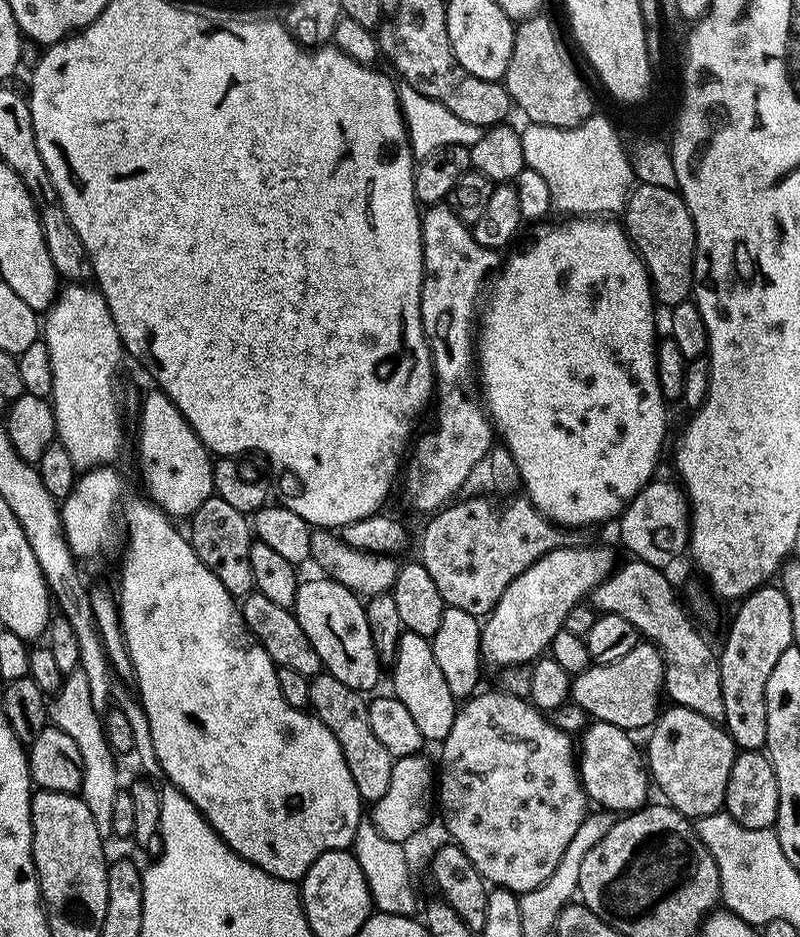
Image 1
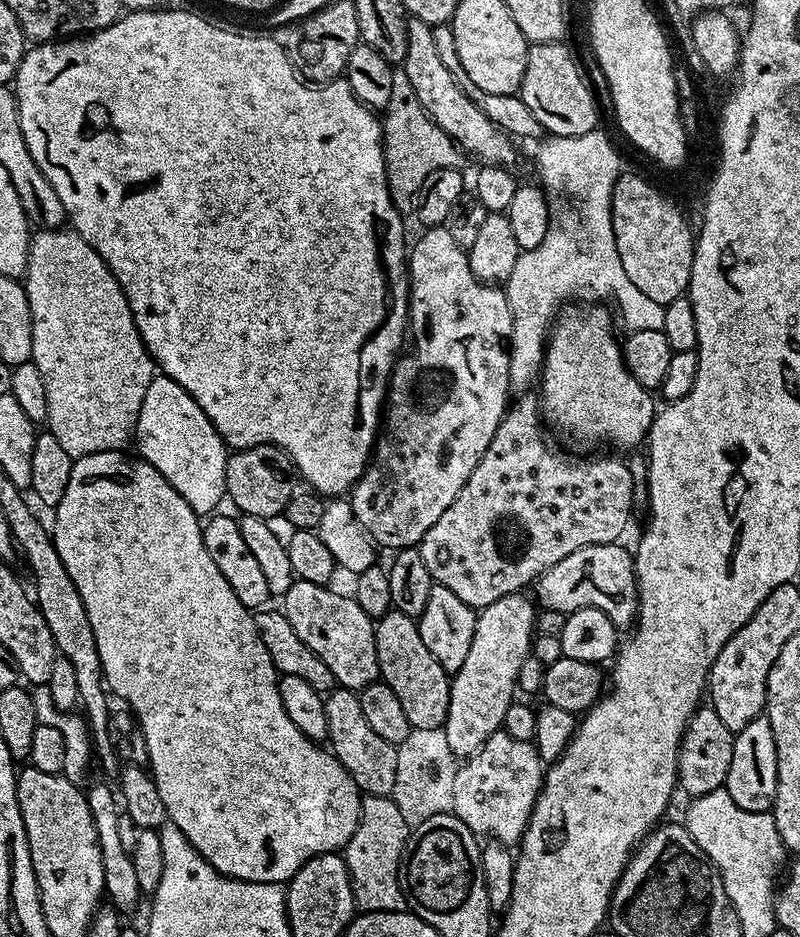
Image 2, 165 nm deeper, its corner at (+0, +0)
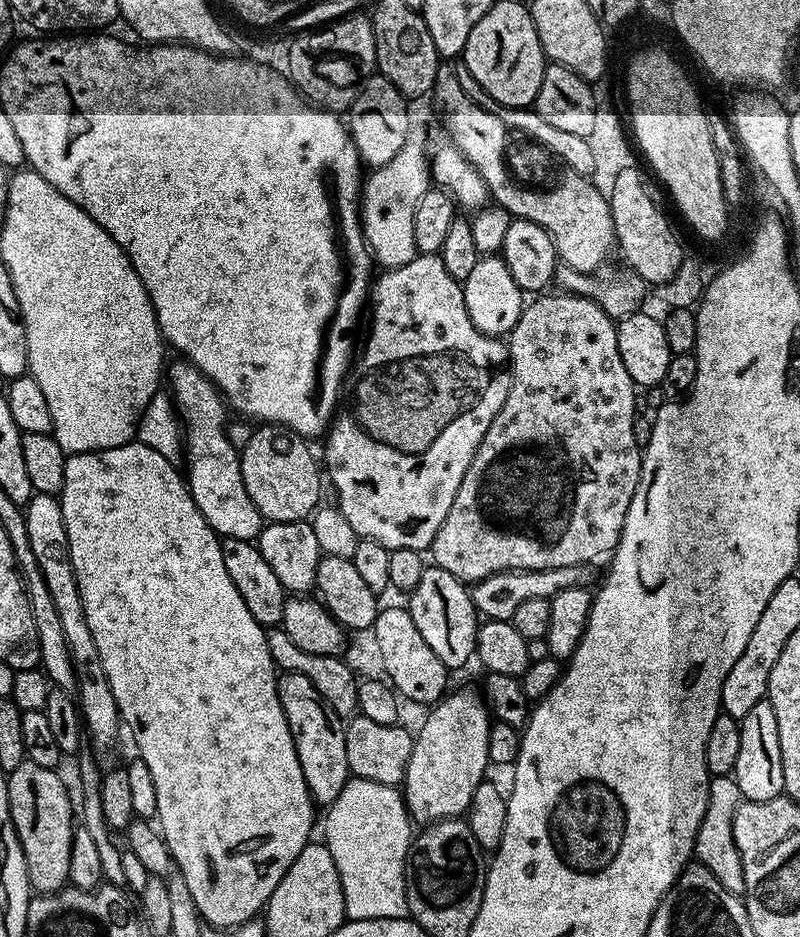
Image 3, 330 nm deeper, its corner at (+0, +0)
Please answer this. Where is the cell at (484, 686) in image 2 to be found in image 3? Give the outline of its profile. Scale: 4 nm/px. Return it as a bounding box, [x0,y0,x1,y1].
[402,691,490,826]

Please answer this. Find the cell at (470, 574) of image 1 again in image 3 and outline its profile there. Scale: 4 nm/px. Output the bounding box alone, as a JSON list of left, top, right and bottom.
[430,291,642,586]

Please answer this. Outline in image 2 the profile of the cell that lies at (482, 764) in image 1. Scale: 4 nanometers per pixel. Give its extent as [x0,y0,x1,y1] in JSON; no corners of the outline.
[451,730,545,846]

